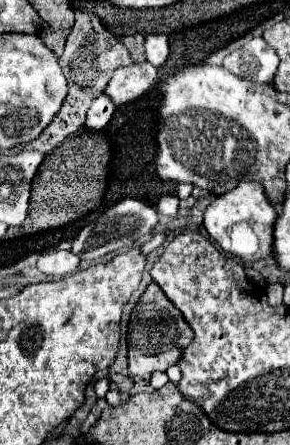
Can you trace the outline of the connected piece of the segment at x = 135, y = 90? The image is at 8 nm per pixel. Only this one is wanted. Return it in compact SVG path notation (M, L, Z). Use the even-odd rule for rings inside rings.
M150 62L130 64L114 72L112 80L104 88L104 94L116 106L124 106L148 94L158 82L158 68L154 68Z

